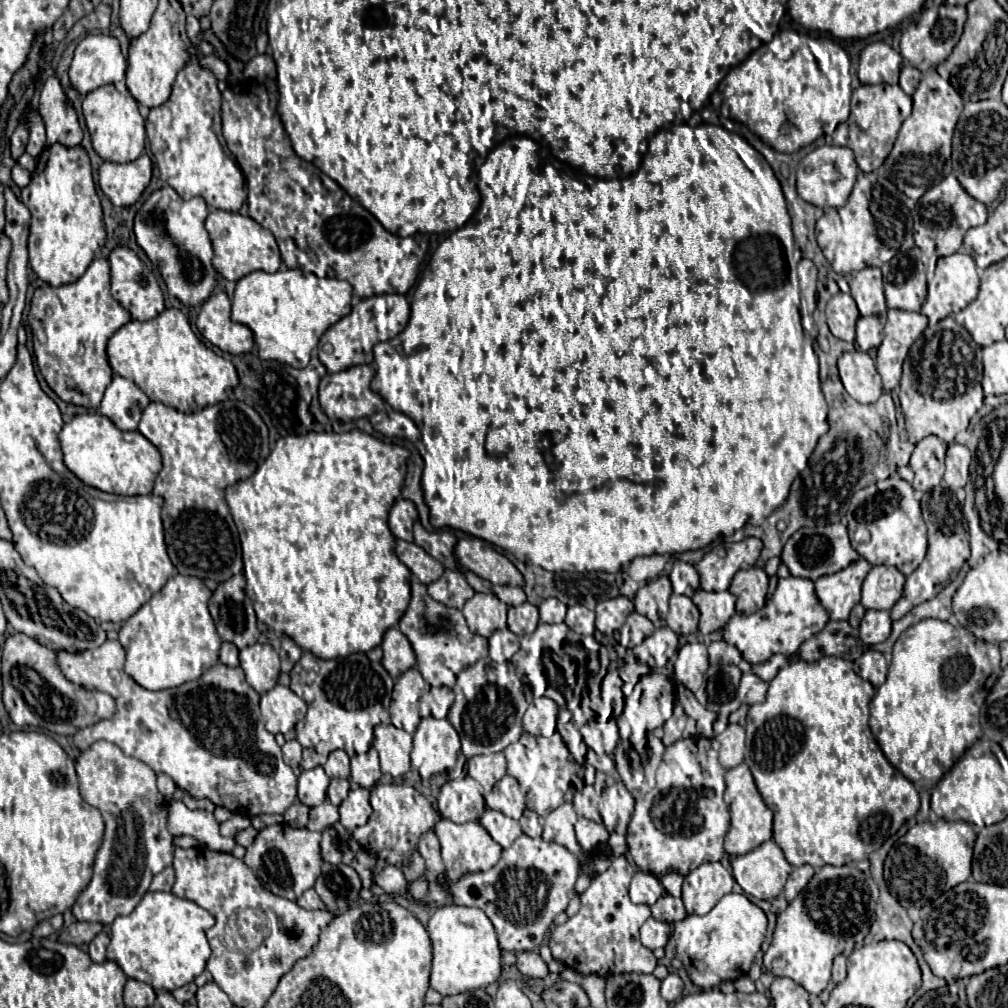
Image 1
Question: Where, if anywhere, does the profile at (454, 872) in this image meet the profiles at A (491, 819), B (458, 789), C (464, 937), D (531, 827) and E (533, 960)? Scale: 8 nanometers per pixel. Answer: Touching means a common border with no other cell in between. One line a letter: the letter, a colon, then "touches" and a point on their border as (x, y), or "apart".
A: touches (489, 835)
B: touches (456, 821)
C: apart
D: apart
E: apart

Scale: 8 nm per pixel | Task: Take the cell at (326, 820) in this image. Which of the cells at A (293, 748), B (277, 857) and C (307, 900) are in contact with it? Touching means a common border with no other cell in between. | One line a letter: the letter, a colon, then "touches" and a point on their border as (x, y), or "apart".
A: apart
B: touches (313, 830)
C: apart

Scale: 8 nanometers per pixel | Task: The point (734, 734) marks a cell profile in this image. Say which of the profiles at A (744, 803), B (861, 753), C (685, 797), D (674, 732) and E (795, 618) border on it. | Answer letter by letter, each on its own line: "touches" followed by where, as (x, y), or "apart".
A: touches (735, 766)
B: touches (744, 744)
C: touches (719, 759)
D: apart
E: apart

